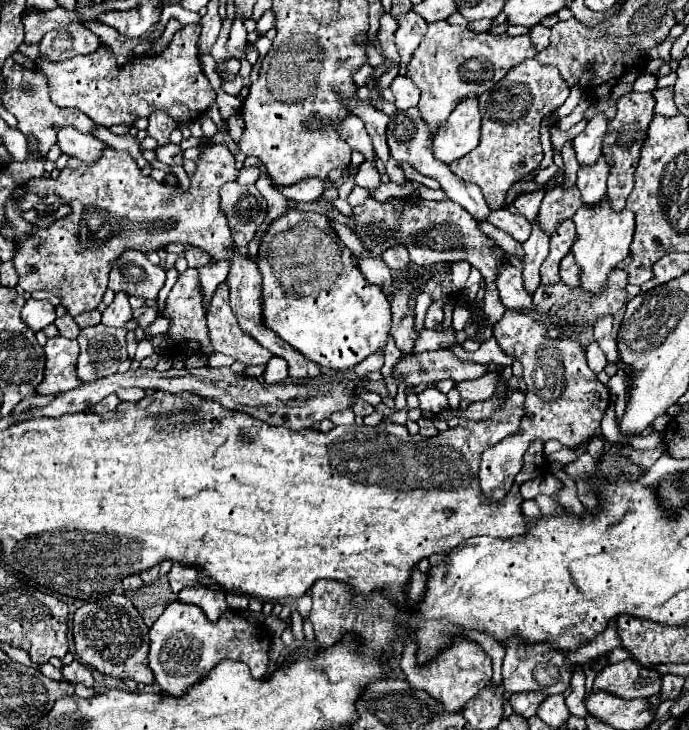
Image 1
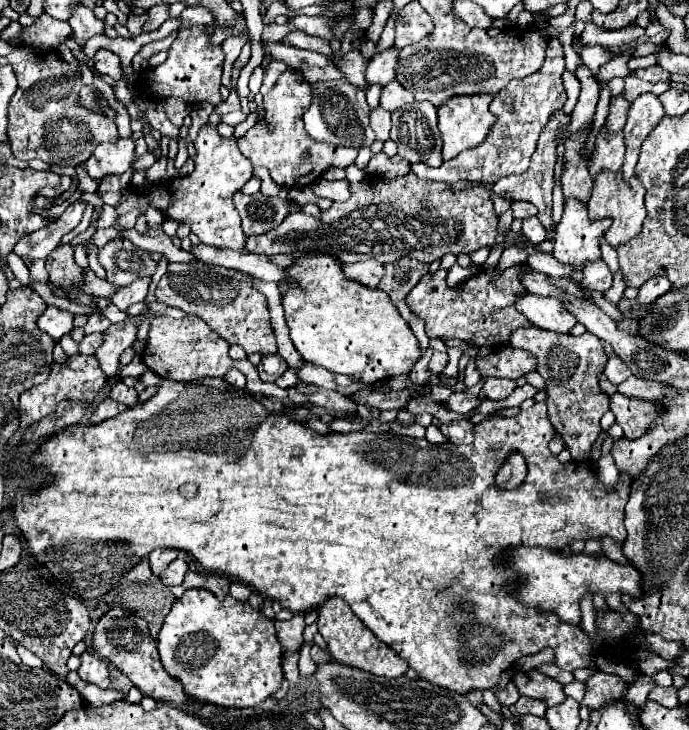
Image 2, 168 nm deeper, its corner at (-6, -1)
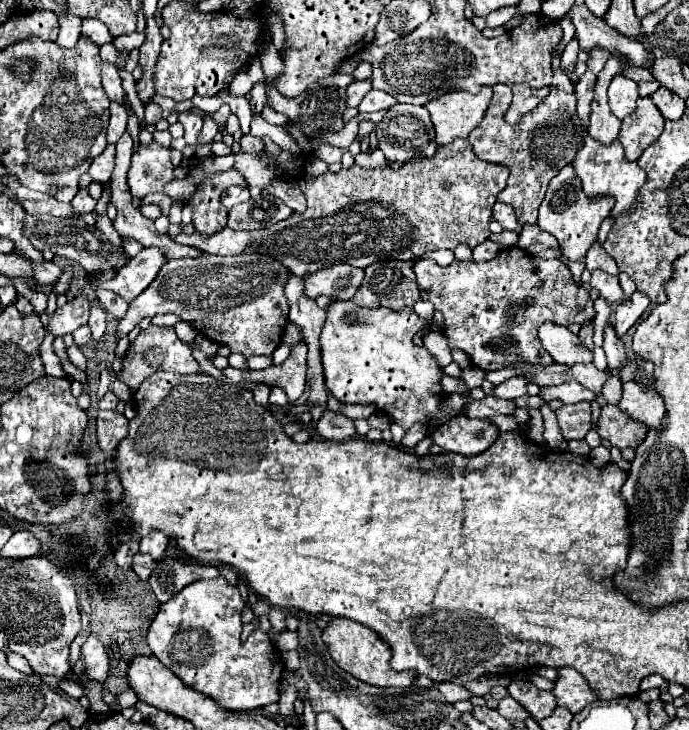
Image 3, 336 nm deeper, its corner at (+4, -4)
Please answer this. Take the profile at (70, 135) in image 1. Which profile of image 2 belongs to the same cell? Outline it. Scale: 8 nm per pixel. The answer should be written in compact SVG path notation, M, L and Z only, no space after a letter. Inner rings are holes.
M117 139L115 143L101 143L85 161L89 177L103 179L105 175L121 175L133 161L133 139Z

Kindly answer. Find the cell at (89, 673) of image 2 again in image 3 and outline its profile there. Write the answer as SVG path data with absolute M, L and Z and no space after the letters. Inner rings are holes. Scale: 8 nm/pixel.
M91 634L91 636L87 638L87 642L85 642L83 648L81 648L81 656L83 656L85 662L87 662L85 674L87 674L91 680L105 682L107 672L109 672L109 656L107 656L105 644L99 640L97 634Z

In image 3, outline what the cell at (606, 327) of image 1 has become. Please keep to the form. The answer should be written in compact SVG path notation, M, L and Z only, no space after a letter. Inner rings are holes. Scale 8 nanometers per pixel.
M593 242L593 246L589 248L587 252L587 270L593 272L593 270L603 270L611 276L617 276L619 274L619 268L617 264L613 262L613 258L603 250L603 246L599 242Z

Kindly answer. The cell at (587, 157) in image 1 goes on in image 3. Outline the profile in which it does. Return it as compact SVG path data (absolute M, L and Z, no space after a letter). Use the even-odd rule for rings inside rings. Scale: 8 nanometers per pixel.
M617 74L609 86L609 106L617 118L625 118L635 110L635 102L639 98L637 84L623 74Z

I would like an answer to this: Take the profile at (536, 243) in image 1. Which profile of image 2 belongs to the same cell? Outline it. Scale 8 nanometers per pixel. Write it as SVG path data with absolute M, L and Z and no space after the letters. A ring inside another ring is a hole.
M555 111L555 115L549 119L547 127L545 127L545 133L539 137L539 143L537 143L537 151L535 155L531 157L531 167L527 169L527 173L523 175L511 175L507 179L499 179L499 183L493 185L493 191L507 199L507 201L531 201L539 213L537 213L537 219L543 223L545 231L547 231L547 239L551 239L551 231L553 231L553 215L551 215L551 191L553 191L553 185L555 185L555 179L553 179L553 167L555 167L555 161L557 161L557 153L555 153L555 147L557 147L557 141L555 141L555 131L559 127L563 127L563 131L567 129L567 123L569 123L569 115L565 115L563 111Z

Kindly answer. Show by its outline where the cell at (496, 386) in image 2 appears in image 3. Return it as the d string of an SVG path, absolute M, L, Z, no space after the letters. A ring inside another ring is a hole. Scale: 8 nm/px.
M509 378L503 384L495 386L493 396L499 398L519 398L527 394L527 380L525 378Z

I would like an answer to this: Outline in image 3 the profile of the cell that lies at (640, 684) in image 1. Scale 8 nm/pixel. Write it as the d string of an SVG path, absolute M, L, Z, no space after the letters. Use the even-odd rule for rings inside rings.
M573 668L557 670L557 680L553 682L551 692L557 698L557 706L567 708L571 714L581 712L587 704L597 700L597 696L593 696L593 692L589 690L589 684Z

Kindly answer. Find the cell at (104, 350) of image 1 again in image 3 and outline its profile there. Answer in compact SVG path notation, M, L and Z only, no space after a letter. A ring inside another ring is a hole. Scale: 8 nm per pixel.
M239 254L239 256L211 256L169 260L153 286L129 302L127 316L119 322L117 336L129 334L145 316L173 312L189 322L199 334L231 348L231 352L253 356L271 354L285 330L289 304L285 298L285 284L291 272L269 254Z

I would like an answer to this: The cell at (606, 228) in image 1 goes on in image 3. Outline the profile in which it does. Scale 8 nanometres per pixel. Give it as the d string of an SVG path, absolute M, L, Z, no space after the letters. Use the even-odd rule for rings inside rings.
M585 138L585 144L583 148L579 150L575 162L573 162L575 170L577 170L577 176L581 178L583 182L583 190L587 196L613 196L617 202L615 202L615 208L613 208L613 218L617 218L621 212L625 212L627 208L633 206L635 198L637 198L637 190L641 188L641 184L645 182L645 174L643 170L639 168L637 162L629 162L623 154L623 144L619 140L613 140L611 144L601 144L597 142L595 138Z

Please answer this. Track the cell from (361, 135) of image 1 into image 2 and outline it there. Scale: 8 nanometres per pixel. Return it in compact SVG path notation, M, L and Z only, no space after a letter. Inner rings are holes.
M349 81L313 85L313 103L305 113L305 131L313 141L319 143L333 143L355 149L371 147L375 133L369 127L369 105L365 101L365 91L357 89Z

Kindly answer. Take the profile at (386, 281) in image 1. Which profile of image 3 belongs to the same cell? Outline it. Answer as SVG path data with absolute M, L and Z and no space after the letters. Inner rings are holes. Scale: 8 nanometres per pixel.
M333 264L305 278L303 294L311 300L317 296L329 296L337 300L351 300L361 286L363 270L349 264Z

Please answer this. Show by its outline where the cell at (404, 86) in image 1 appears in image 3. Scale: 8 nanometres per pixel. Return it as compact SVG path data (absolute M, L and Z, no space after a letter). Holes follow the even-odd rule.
M369 90L365 94L365 98L361 100L361 104L357 106L359 112L379 112L379 110L387 110L395 104L397 100L387 94L387 92L381 92L381 90Z

